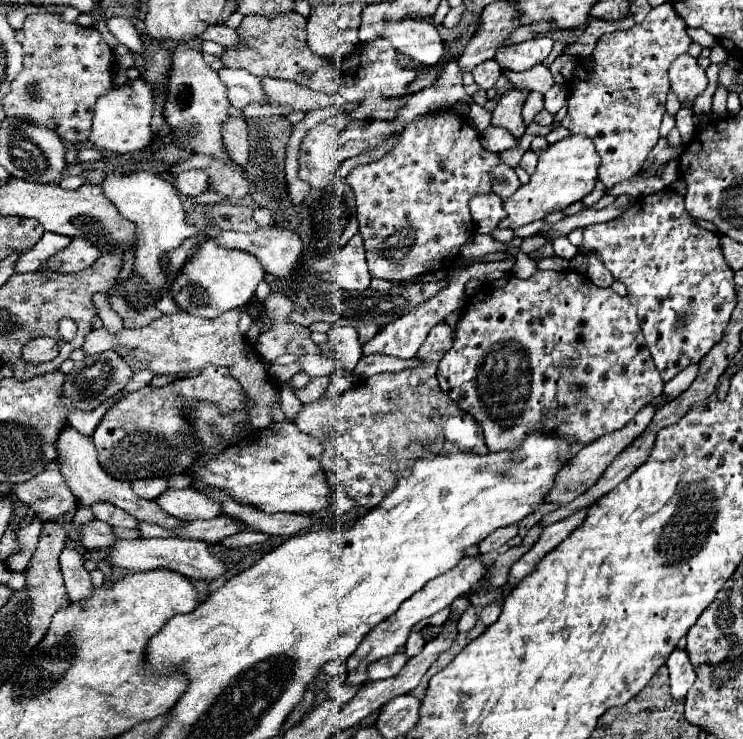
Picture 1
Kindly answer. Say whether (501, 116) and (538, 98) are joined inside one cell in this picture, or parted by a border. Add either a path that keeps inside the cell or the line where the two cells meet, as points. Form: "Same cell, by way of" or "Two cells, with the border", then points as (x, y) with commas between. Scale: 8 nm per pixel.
Two cells, with the border (527, 92), (526, 102), (522, 109), (522, 117), (524, 118), (524, 123), (527, 126)

